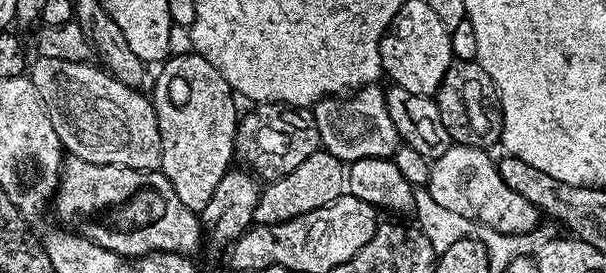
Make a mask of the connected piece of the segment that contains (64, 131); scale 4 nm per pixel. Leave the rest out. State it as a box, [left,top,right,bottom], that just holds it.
[29,56,161,169]

